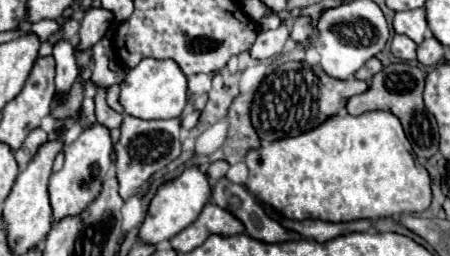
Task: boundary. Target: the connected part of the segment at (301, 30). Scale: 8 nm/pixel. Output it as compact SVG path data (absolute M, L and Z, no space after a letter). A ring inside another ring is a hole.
M299 16L295 18L295 22L291 24L291 38L295 42L303 42L305 38L309 38L313 34L313 26L311 26L311 18L307 16Z

